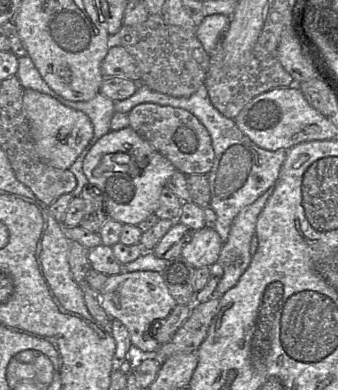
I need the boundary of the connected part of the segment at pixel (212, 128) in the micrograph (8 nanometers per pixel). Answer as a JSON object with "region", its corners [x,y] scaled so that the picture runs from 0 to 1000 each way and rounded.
{"region":[[[411,215],[388,249],[340,262],[340,285],[379,292],[417,264],[459,264],[550,279],[568,290],[615,333],[633,385],[633,418],[612,446],[621,482],[621,531],[639,546],[633,587],[660,623],[669,621],[695,556],[728,528],[754,518],[796,482],[811,479],[852,385],[787,385],[757,372],[701,323],[692,305],[657,295],[624,264],[607,218],[598,218],[562,249],[515,249],[462,236],[426,215]]]}

